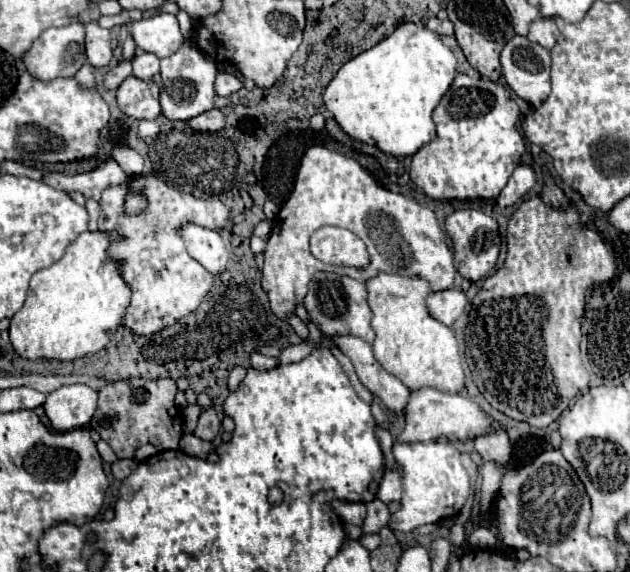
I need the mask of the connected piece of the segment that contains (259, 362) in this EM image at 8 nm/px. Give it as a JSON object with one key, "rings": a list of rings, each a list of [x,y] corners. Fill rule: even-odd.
{"rings":[[[259,352],[250,355],[250,368],[256,368],[256,370],[272,370],[278,364],[280,364],[278,358],[272,358],[272,356],[262,356]]]}

